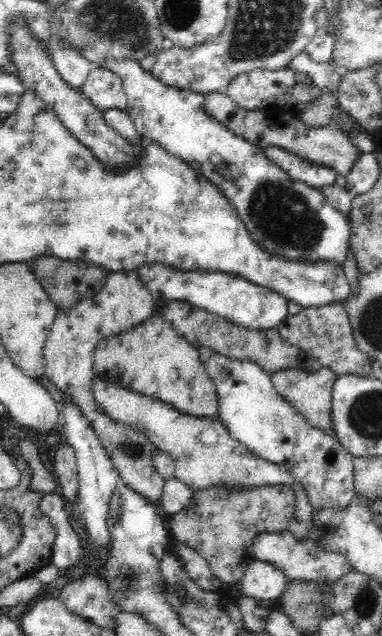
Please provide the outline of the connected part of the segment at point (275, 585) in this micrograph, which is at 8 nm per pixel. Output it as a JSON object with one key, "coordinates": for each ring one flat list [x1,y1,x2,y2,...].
{"coordinates":[[261,560,250,563,238,583,244,597,257,601,278,600,288,585,280,569]]}

